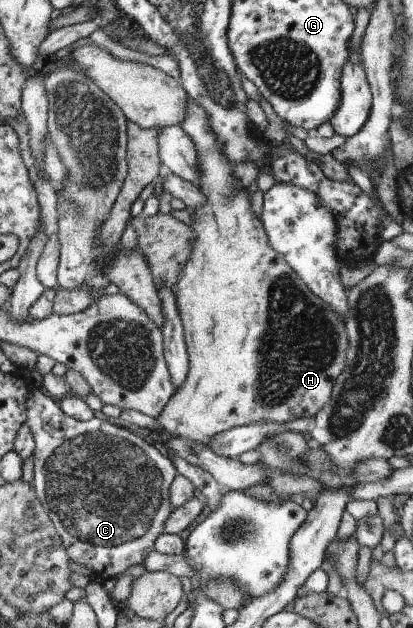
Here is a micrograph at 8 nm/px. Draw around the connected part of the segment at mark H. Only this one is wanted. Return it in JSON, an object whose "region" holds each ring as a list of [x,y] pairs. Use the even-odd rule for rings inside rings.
{"region":[[[188,99],[185,117],[183,117],[183,121],[178,126],[189,135],[189,139],[193,141],[195,153],[199,155],[199,179],[197,181],[199,181],[199,191],[205,197],[205,205],[193,210],[193,223],[190,225],[194,236],[193,241],[191,241],[191,253],[189,253],[187,263],[179,271],[177,283],[173,286],[186,347],[187,377],[183,379],[183,385],[174,391],[169,401],[165,404],[163,411],[155,418],[155,421],[172,438],[189,439],[189,441],[195,441],[195,443],[201,443],[201,445],[208,447],[207,443],[211,441],[213,435],[237,426],[256,424],[257,422],[287,423],[287,421],[299,419],[303,415],[313,418],[317,411],[327,403],[333,382],[343,371],[347,336],[345,335],[344,321],[341,321],[341,317],[331,307],[327,307],[327,303],[323,303],[319,297],[315,297],[301,279],[297,277],[297,274],[291,270],[291,267],[285,263],[285,259],[269,247],[261,222],[251,211],[247,190],[241,189],[241,187],[237,189],[238,182],[233,177],[233,163],[229,163],[225,159],[225,155],[223,155],[215,135],[213,135],[211,127],[207,125],[207,113],[199,105],[195,105],[191,99]]]}

